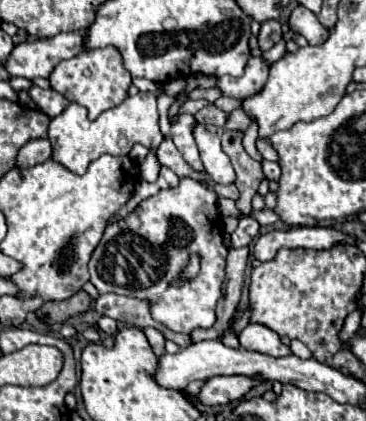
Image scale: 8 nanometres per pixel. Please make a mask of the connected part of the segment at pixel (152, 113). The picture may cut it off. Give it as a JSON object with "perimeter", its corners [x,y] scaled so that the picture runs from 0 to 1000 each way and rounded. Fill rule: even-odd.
{"perimeter":[[[380,219],[369,228],[352,228],[325,247],[320,257],[287,261],[260,290],[238,280],[238,261],[221,247],[194,242],[189,257],[178,257],[161,276],[139,280],[134,295],[134,337],[145,356],[145,380],[194,404],[199,413],[232,413],[238,394],[281,371],[281,366],[352,366],[358,347],[369,337],[402,347],[402,352],[429,352],[434,337],[445,333],[445,318],[434,309],[434,261],[429,261],[429,233],[413,219]],[[325,328],[347,328],[347,347],[325,347]]]}

